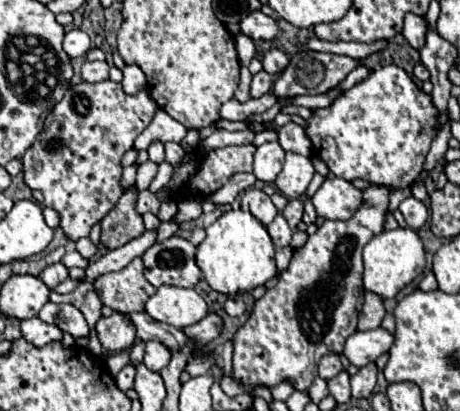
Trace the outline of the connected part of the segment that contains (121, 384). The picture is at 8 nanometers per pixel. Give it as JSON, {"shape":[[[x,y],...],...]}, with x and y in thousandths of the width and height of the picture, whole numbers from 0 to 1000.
{"shape":[[[291,891],[270,893],[270,898],[265,898],[265,903],[250,917],[254,942],[267,954],[289,944],[293,908],[296,895]]]}

